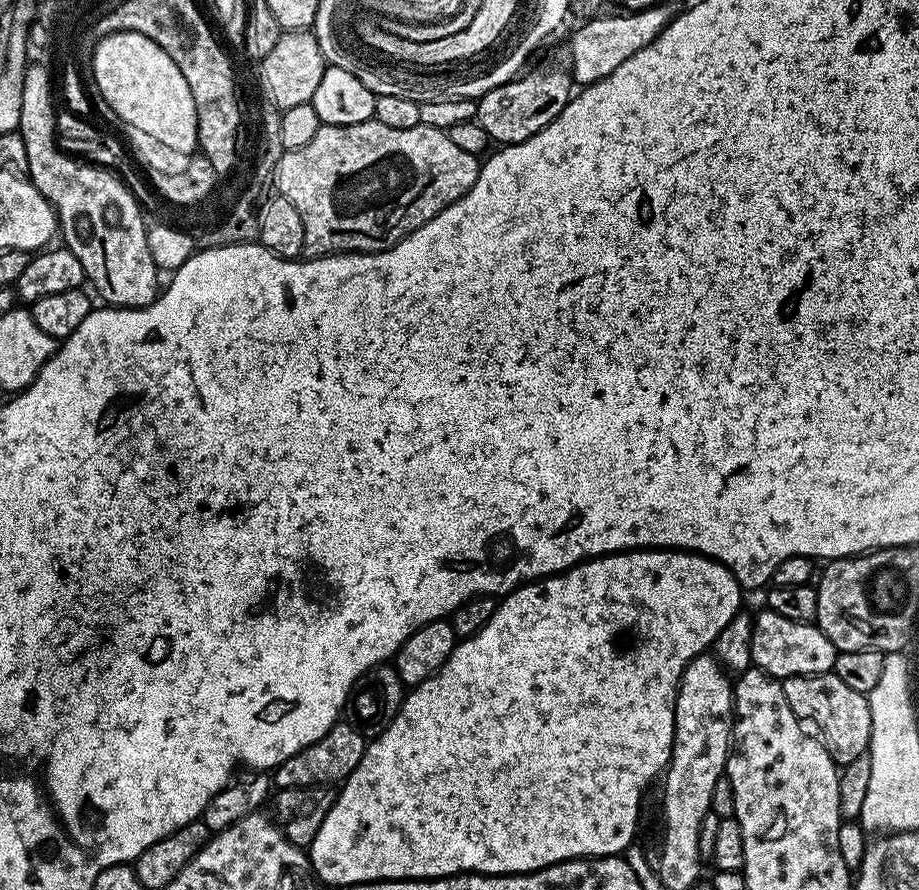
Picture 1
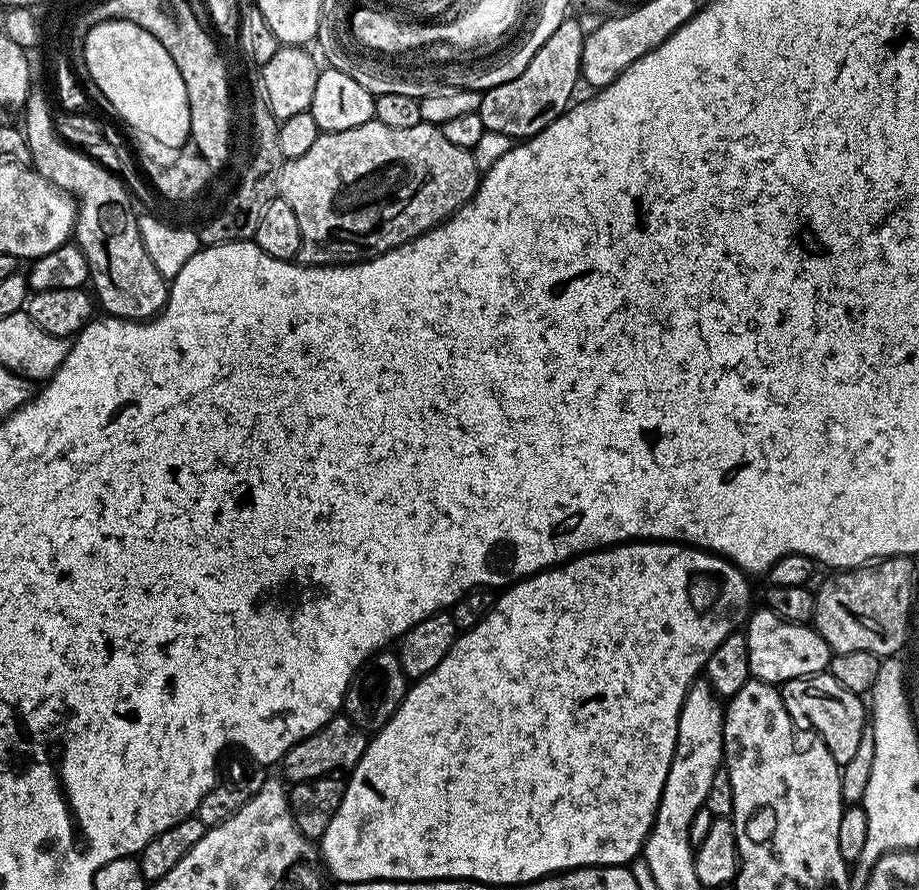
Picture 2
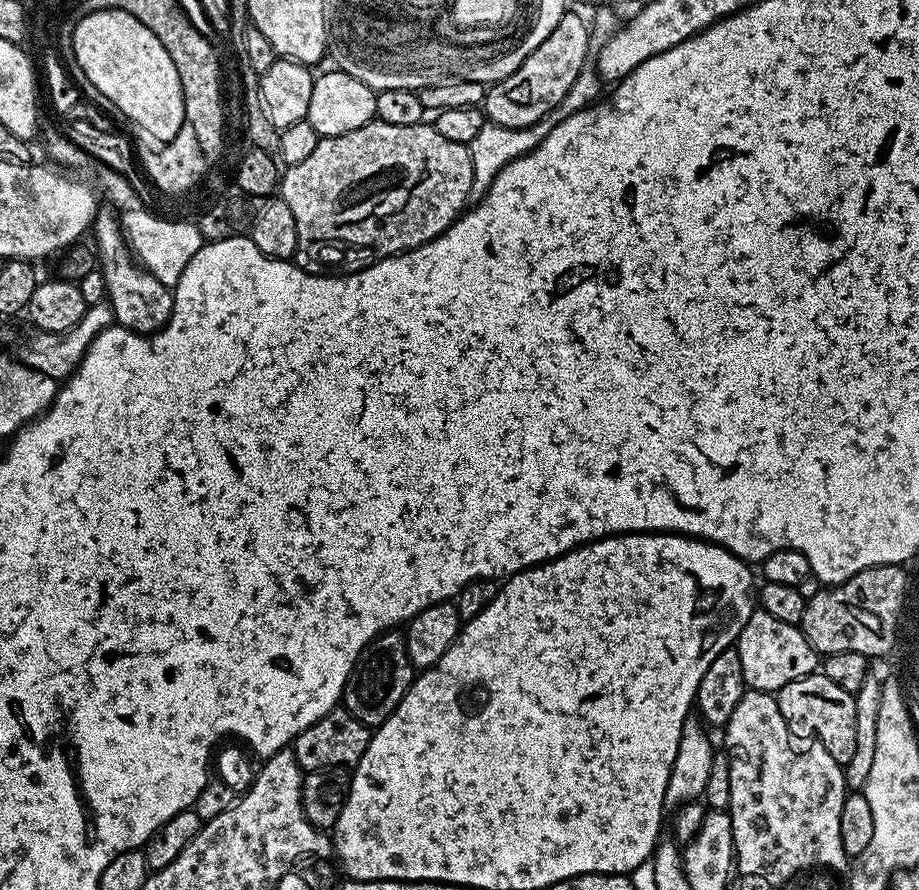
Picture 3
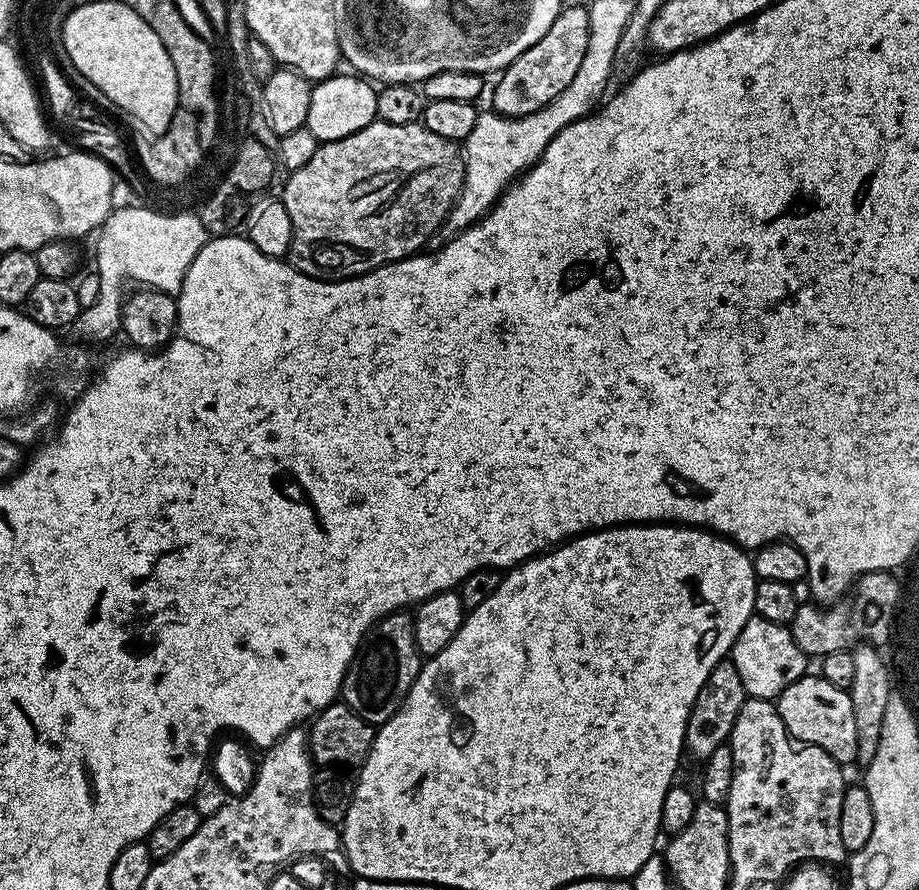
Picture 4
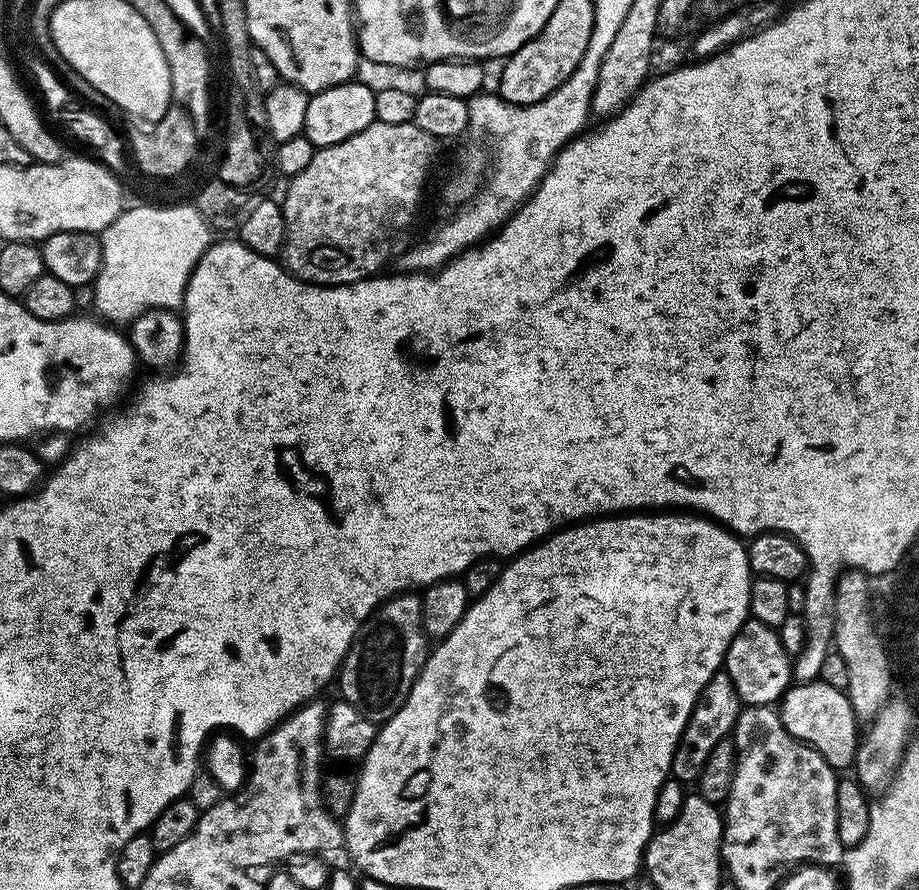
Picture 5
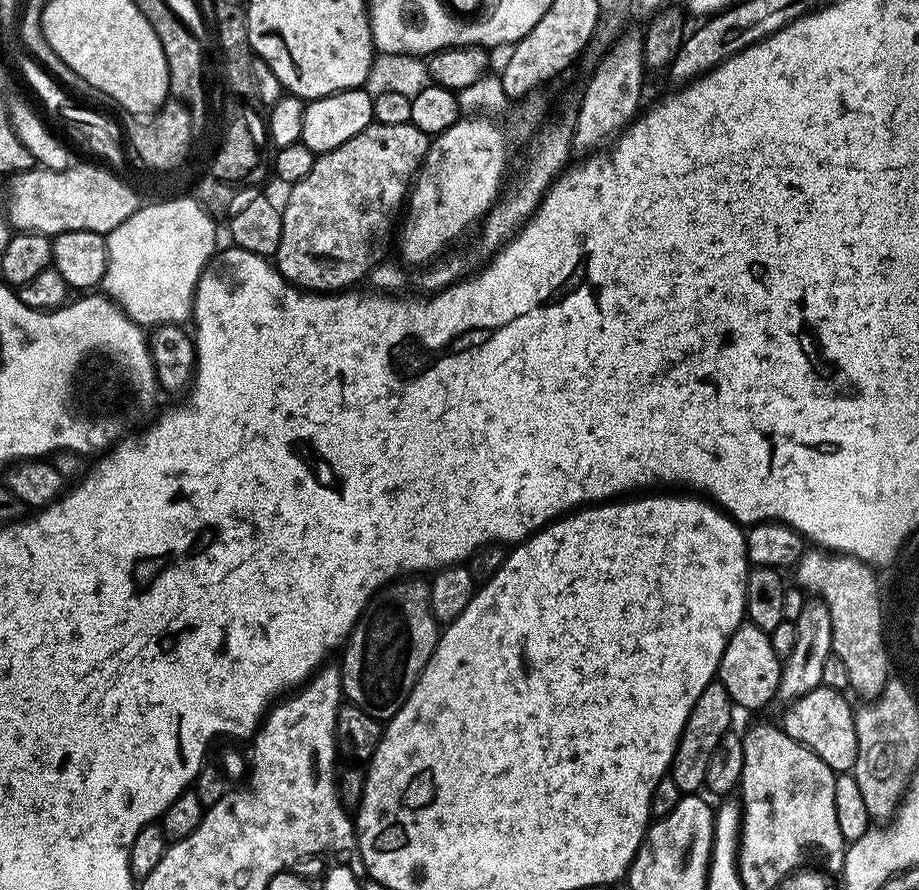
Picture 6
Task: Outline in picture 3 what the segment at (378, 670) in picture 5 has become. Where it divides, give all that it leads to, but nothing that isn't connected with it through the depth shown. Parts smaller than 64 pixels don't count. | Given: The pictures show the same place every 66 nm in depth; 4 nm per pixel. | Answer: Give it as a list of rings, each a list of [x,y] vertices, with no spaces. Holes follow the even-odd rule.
[[[384,630],[364,647],[356,659],[350,678],[344,687],[343,707],[363,724],[379,726],[394,714],[398,702],[410,690],[414,679],[414,669],[406,654],[406,642],[403,631]]]

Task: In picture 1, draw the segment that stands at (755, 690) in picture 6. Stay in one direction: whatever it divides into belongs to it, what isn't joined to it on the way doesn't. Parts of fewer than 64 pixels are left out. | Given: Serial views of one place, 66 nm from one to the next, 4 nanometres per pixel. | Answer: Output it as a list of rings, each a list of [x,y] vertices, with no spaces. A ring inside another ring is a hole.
[[[767,610],[755,613],[752,622],[752,663],[768,676],[822,676],[831,673],[836,647],[815,623],[790,622],[782,614]]]

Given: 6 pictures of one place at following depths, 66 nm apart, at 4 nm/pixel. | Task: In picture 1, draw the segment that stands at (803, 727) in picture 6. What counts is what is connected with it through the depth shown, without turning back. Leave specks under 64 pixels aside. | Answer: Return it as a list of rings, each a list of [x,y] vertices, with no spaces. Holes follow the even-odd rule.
[[[825,674],[822,676],[785,676],[782,680],[786,702],[796,717],[809,725],[816,724],[815,731],[822,737],[832,761],[837,766],[854,762],[854,758],[868,751],[872,723],[868,697],[842,683],[842,678]]]

